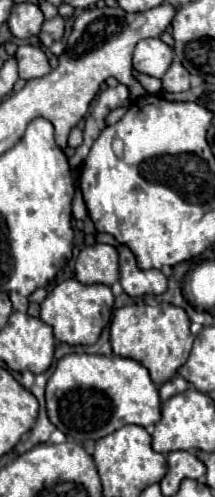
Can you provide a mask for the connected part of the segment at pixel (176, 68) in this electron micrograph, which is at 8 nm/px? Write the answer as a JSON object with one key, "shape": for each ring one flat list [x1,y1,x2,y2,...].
{"shape":[[173,63,169,71,163,75,163,89,167,93,177,93,177,91,187,91,189,89,189,71,181,63]]}

